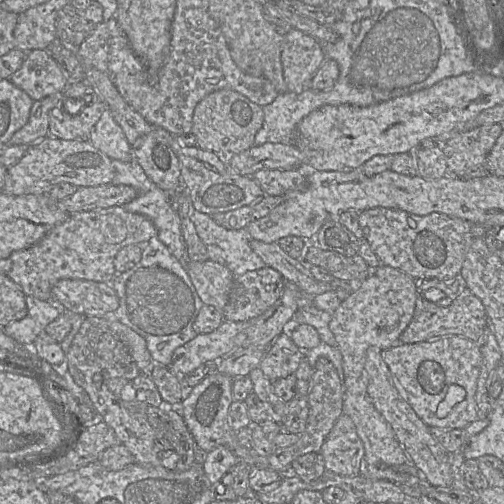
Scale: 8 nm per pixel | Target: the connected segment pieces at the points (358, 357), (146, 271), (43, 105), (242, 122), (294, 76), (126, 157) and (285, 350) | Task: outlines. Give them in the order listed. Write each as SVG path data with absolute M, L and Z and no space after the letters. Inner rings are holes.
M380 266L373 271L371 271L371 274L364 279L363 281L359 282L354 289L351 291L350 295L340 304L340 306L332 313L331 321L329 323L329 328L332 331L336 341L337 341L337 348L341 352L342 355L342 363L343 363L343 413L347 414L351 417L353 420L357 433L364 445L365 455L364 455L364 464L363 464L363 474L366 477L369 477L371 479L378 479L378 480L387 480L396 484L405 484L405 485L419 485L420 483L426 483L422 482L419 479L415 477L416 468L410 463L410 459L405 452L404 448L400 444L400 442L397 440L395 433L391 427L391 425L386 421L386 419L377 411L377 409L374 407L368 392L367 392L367 373L365 370L365 361L366 361L366 351L369 346L377 346L381 350L386 350L394 345L396 345L400 341L400 336L404 332L404 330L408 327L409 323L411 322L416 301L418 298L418 290L417 290L417 282L410 277L405 272L395 269L389 266Z
M157 236L139 246L142 249L140 262L132 269L116 274L110 282L119 297L119 307L114 316L117 321L130 327L145 339L154 365L169 367L174 351L197 335L193 323L204 303L198 296L186 269Z
M55 93L33 102L28 122L10 138L6 145L31 145L49 135L49 112L62 99L62 93Z
M223 89L210 93L196 105L191 132L197 139L198 147L225 158L251 148L254 145L257 132L263 125L263 121L264 113L261 106L236 91Z
M292 28L283 36L281 63L289 92L310 89L312 77L325 61L320 42Z
M107 107L91 130L90 142L112 160L130 161L134 158L132 145Z
M289 332L282 333L267 348L259 367L270 381L295 375L302 360L304 351L292 341Z

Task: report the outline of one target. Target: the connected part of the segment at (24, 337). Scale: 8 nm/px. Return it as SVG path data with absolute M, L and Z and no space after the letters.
M26 296L28 314L21 320L12 321L3 329L7 335L23 345L33 345L48 324L56 320L65 308L58 302L43 301Z

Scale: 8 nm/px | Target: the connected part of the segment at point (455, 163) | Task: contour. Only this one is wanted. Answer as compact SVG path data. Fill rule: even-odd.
M501 123L486 124L456 133L443 141L448 174L456 176L485 164L501 132Z

